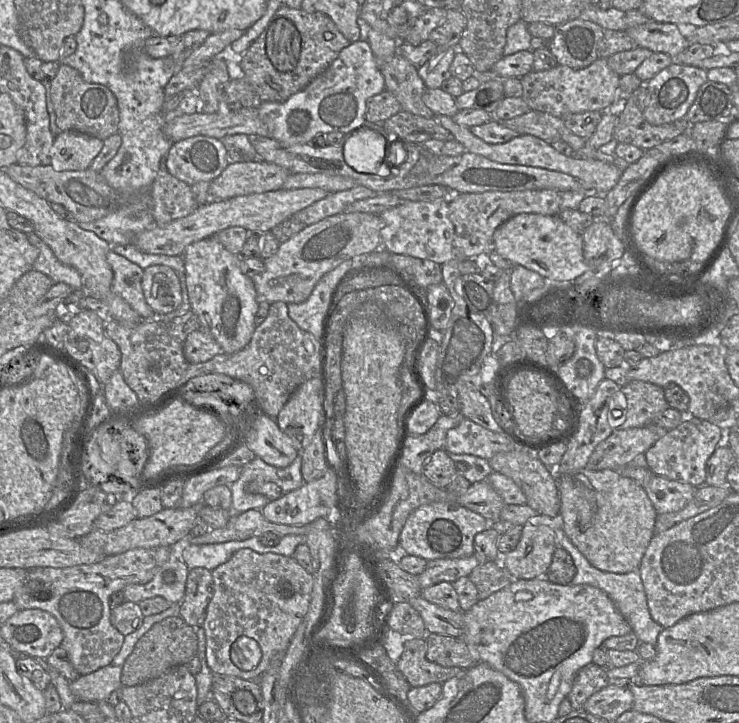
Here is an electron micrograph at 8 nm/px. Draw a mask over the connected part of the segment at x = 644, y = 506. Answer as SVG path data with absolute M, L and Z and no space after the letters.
M586 467L557 476L557 487L564 532L586 559L597 569L606 572L628 573L639 570L646 548L655 534L658 515L645 488L617 470L590 470Z

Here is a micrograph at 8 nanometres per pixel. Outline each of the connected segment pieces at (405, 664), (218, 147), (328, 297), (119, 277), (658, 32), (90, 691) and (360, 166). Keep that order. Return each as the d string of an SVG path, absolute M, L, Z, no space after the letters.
M407 638L403 652L396 663L411 687L441 683L457 676L463 671L458 667L443 667L426 658L427 643L425 638Z
M195 136L175 142L166 155L167 171L189 186L200 181L214 180L228 164L229 153L222 140L208 136Z
M347 259L324 274L314 286L310 296L301 303L287 303L289 317L304 331L311 333L319 342L319 348L323 342L323 326L328 309L332 302L333 294L337 292L339 286L346 281L352 272L352 260Z
M112 249L106 255L113 271L112 291L125 300L143 318L152 318L154 311L145 301L141 280L143 269Z
M650 21L646 24L631 27L625 33L635 42L636 46L646 48L652 53L665 53L674 60L689 46L685 31L671 23Z
M108 665L92 673L80 675L70 682L71 692L87 702L107 701L109 695L120 689L122 666Z
M365 122L360 128L346 134L343 153L346 163L355 171L387 178L389 169L381 165L388 151L390 153L392 150L398 153L400 146L388 143L383 123Z

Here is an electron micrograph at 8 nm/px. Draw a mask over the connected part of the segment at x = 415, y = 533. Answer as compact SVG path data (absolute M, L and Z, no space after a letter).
M434 502L416 508L407 518L399 544L404 551L427 561L440 558L464 558L474 554L474 537L490 527L482 515L456 503Z

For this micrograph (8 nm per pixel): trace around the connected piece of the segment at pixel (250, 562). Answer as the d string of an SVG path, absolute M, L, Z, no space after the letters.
M249 548L236 551L225 563L219 565L212 572L213 595L206 609L205 620L202 625L206 639L206 663L214 675L236 676L245 680L259 677L269 666L273 656L279 651L286 651L290 642L306 615L313 589L313 575L309 574L293 557L275 553L257 553Z

